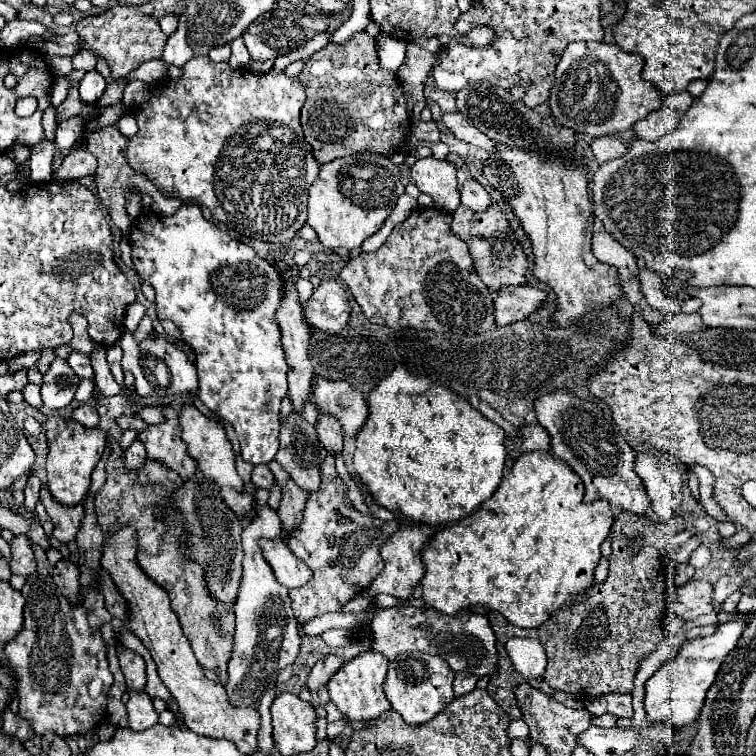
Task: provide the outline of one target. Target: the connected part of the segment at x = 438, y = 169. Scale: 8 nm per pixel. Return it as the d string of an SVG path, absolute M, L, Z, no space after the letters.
M428 156L416 160L410 172L418 190L434 200L434 208L452 214L460 206L460 190L454 164L450 164L448 160L436 160L434 156Z

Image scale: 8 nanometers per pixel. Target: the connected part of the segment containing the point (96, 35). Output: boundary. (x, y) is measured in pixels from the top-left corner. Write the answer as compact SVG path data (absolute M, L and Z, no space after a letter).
M114 6L98 16L86 16L76 24L76 34L82 40L78 48L92 52L96 58L104 58L114 78L130 74L148 60L162 58L164 44L168 40L158 20L136 6Z

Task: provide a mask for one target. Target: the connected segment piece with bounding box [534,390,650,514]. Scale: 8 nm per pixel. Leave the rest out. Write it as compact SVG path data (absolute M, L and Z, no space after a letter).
M552 392L534 402L540 424L552 440L552 456L564 460L584 482L586 502L608 500L616 512L644 514L650 506L644 484L634 472L636 452L612 422L610 408L598 398L576 398L568 392Z

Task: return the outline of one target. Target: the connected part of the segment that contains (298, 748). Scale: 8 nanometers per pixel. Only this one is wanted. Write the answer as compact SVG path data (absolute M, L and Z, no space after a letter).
M284 692L280 694L272 708L274 742L280 754L300 754L310 752L316 746L316 710L310 702Z

